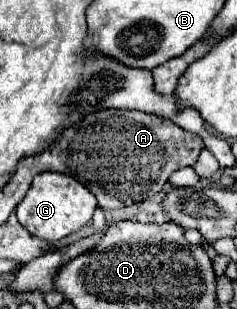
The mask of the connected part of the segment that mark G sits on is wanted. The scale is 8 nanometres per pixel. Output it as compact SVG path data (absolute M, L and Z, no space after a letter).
M42 172L34 176L30 190L26 192L24 200L16 206L16 216L32 236L54 244L60 238L86 226L92 220L94 210L96 210L96 198L76 178L58 172Z

